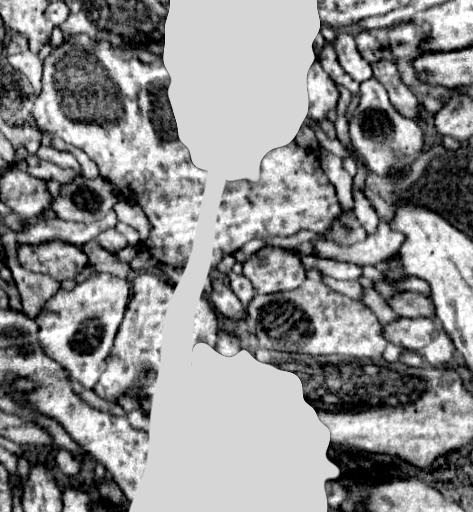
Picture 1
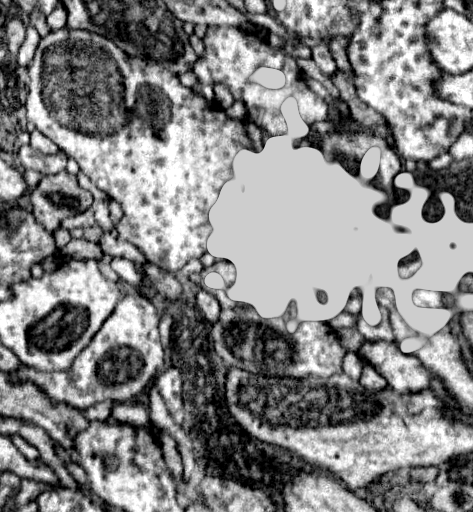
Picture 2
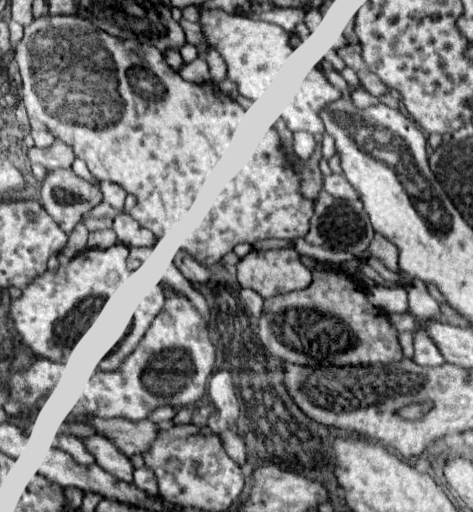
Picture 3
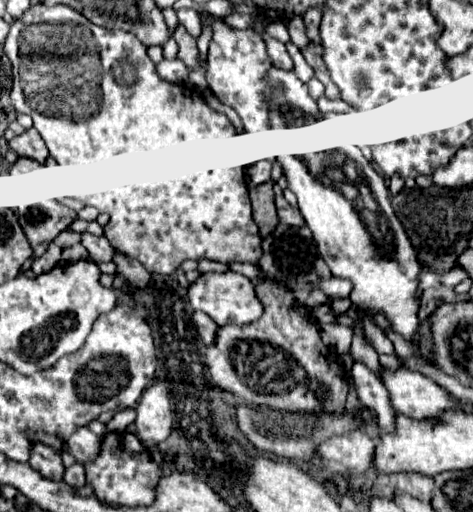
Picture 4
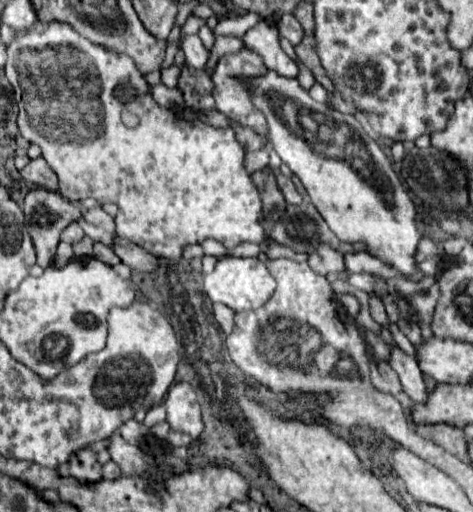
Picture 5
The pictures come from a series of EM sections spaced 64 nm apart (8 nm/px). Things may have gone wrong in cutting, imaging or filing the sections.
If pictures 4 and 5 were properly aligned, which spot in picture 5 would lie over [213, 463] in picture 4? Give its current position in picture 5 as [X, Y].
[243, 447]

